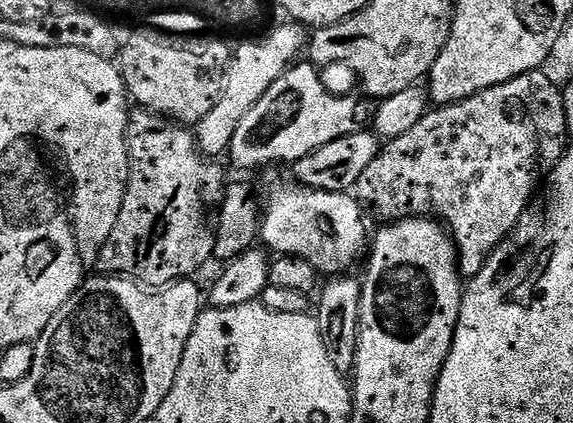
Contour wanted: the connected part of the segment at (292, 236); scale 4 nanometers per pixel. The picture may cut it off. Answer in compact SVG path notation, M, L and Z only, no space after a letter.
M313 188L313 198L305 198L305 194L300 191L293 197L284 195L279 199L275 203L275 220L261 222L261 234L275 236L275 245L270 248L272 253L282 254L285 246L291 246L291 256L300 256L303 246L307 246L307 259L313 258L312 265L316 273L343 274L362 252L364 255L369 232L367 236L363 216L364 209L354 195L346 192L320 192Z

